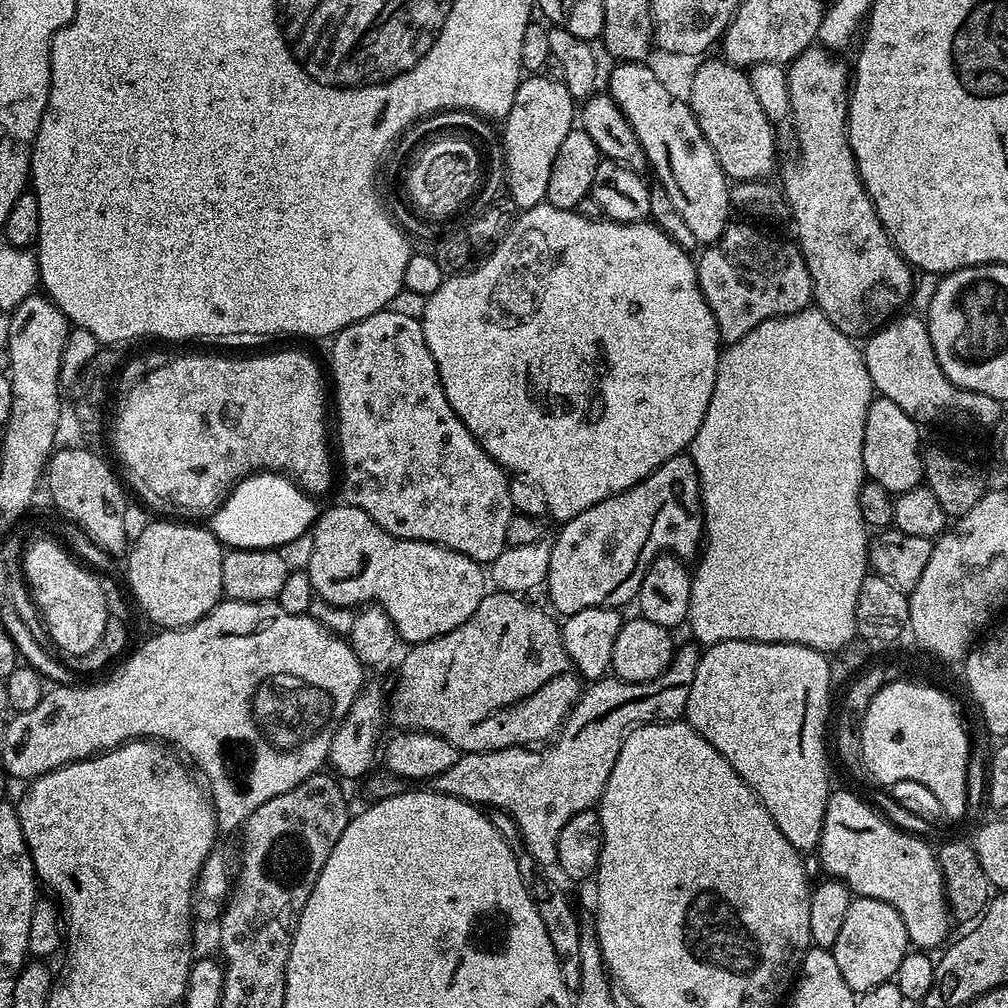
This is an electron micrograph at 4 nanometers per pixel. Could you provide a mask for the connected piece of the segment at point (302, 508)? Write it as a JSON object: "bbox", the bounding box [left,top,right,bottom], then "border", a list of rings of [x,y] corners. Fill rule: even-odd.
{"bbox":[210,473,320,548],"border":[[[255,473],[245,477],[233,487],[225,497],[225,501],[218,507],[211,517],[210,530],[215,534],[221,545],[228,548],[280,548],[304,535],[315,524],[320,508],[317,501],[301,491],[296,484],[279,473]]]}

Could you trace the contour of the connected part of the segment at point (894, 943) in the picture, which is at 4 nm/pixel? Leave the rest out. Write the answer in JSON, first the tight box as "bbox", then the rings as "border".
{"bbox":[830,896,910,994],"border":[[[856,896],[850,902],[838,942],[834,942],[830,949],[834,962],[838,962],[838,970],[842,970],[842,978],[846,978],[846,986],[850,986],[850,990],[857,994],[889,983],[909,950],[910,941],[902,914],[878,898],[865,896]]]}

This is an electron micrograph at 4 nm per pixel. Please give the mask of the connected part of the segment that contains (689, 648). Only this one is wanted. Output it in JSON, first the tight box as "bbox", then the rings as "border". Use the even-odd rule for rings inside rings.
{"bbox":[430,643,701,866],"border":[[[687,643],[675,649],[670,666],[658,678],[641,684],[627,684],[619,678],[601,678],[589,683],[583,689],[580,700],[565,717],[554,742],[540,747],[494,749],[489,752],[465,752],[457,755],[450,770],[442,770],[440,776],[430,781],[431,791],[445,792],[447,796],[456,796],[470,804],[505,812],[518,826],[520,837],[537,866],[555,865],[558,834],[562,834],[562,826],[566,826],[566,822],[570,822],[574,814],[582,814],[599,805],[600,795],[604,793],[610,770],[614,770],[614,762],[618,758],[618,750],[622,750],[624,739],[643,724],[679,720],[685,715],[690,686],[694,682],[694,670],[698,670],[701,654],[701,649],[695,643]]]}

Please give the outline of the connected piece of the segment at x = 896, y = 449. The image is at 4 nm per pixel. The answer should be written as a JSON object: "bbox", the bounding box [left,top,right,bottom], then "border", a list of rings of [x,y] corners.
{"bbox":[862,395,924,494],"border":[[[877,395],[866,414],[866,430],[862,442],[862,462],[867,479],[878,482],[890,494],[899,494],[921,487],[924,479],[924,457],[920,448],[920,432],[911,420],[890,398]]]}

